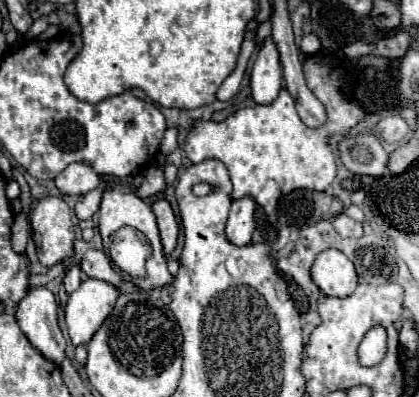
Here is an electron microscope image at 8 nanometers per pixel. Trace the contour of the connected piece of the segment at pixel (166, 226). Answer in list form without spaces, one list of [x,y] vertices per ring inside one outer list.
[[[159,200],[152,205],[159,232],[161,232],[161,242],[163,242],[163,252],[169,256],[177,246],[177,234],[179,226],[170,203],[166,200]]]

